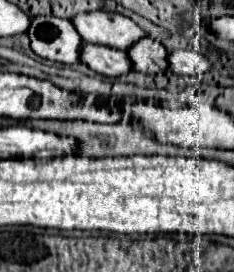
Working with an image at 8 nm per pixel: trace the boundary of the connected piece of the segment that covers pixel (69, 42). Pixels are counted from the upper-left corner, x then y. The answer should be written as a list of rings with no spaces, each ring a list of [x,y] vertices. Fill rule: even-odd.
[[[34,16],[26,34],[32,42],[32,50],[40,58],[64,64],[80,62],[82,38],[70,20],[56,16]]]

